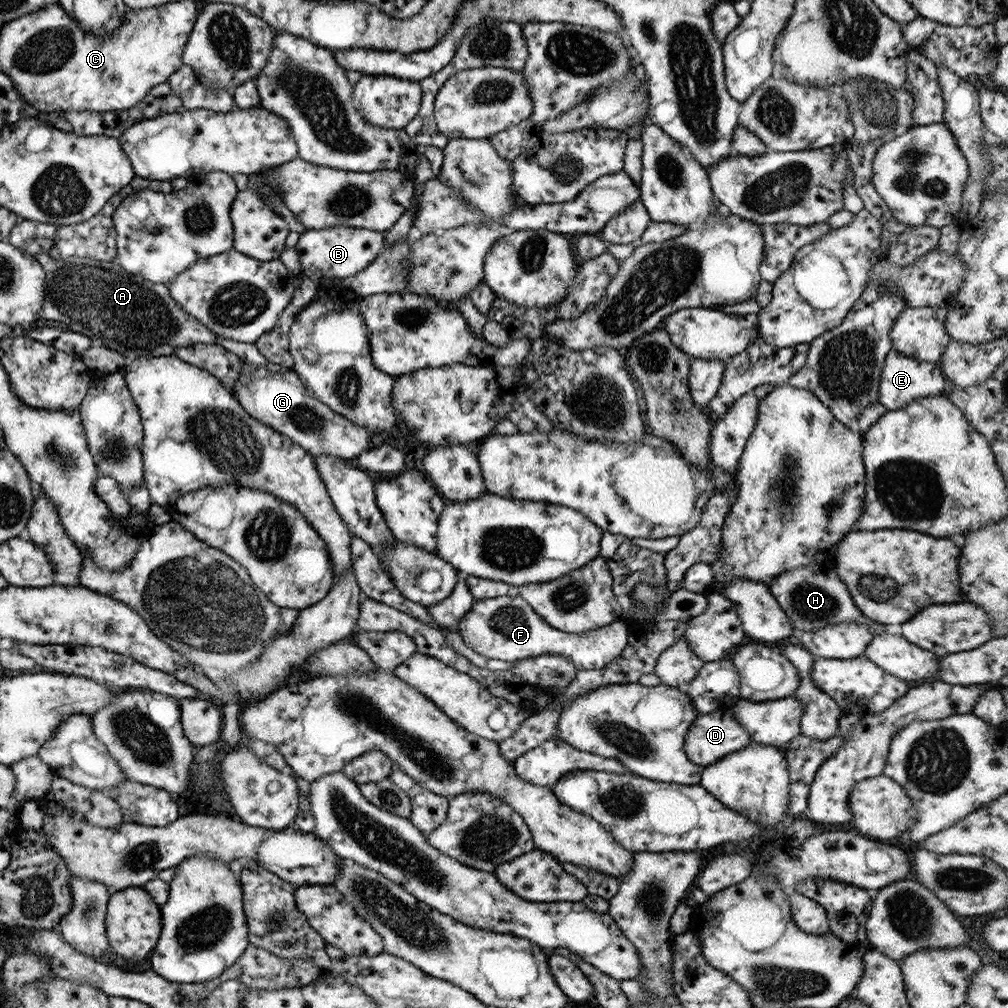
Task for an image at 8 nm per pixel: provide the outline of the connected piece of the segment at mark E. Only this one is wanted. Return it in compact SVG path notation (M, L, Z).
M891 350L883 361L880 379L878 380L878 404L887 411L902 409L915 398L927 398L938 395L945 388L945 378L940 370L939 362L919 361L915 358L902 356L901 353Z

